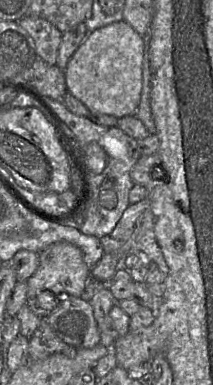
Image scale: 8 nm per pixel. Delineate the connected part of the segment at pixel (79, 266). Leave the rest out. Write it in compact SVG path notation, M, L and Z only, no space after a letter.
M65 241L53 243L39 253L38 268L26 281L26 305L41 319L47 318L52 312L42 309L48 306L41 306L43 299L48 297L47 293L53 293L59 301L65 299L64 295L78 298L84 291L89 275L90 269L84 262L81 250L76 245Z

